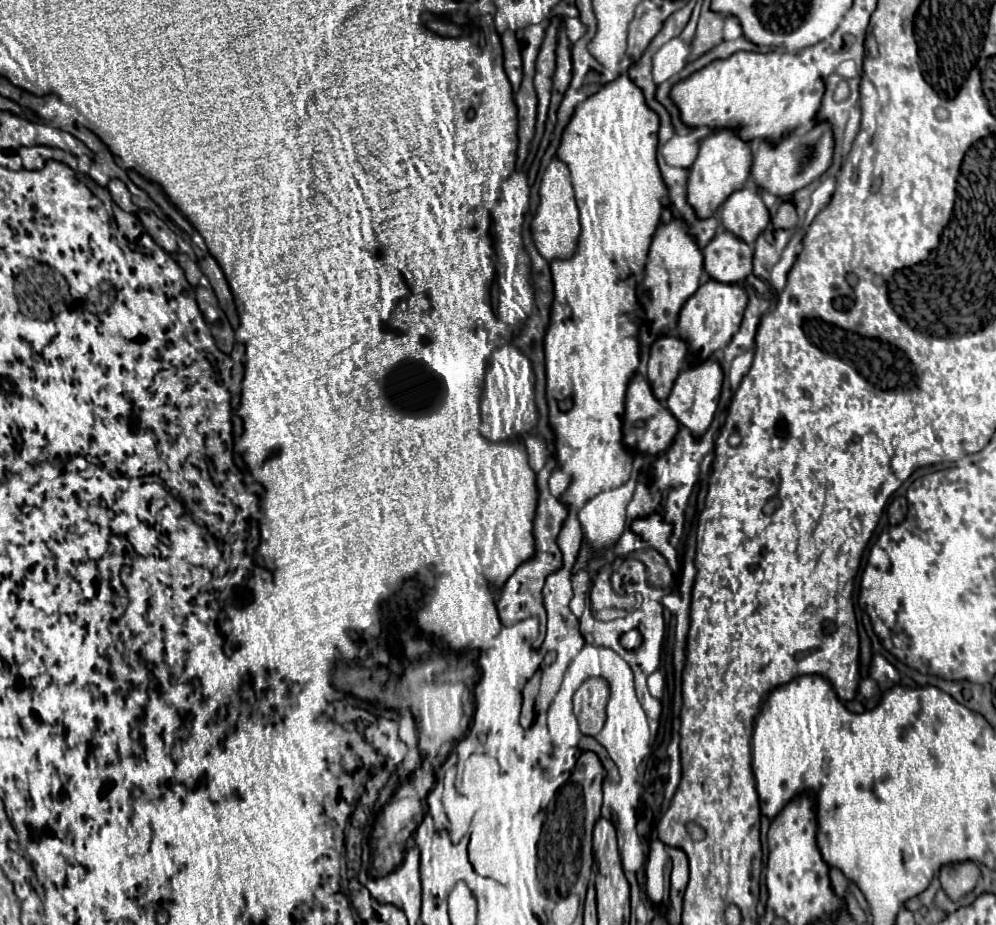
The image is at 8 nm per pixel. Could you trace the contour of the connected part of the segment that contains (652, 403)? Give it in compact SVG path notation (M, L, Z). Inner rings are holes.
M639 371L635 373L635 377L629 383L627 389L627 405L625 405L625 423L623 423L623 443L627 447L633 447L637 451L641 451L643 455L657 455L661 451L665 451L675 433L679 431L679 421L673 417L673 413L665 407L663 401L659 401L653 393L651 393L651 383L647 381L647 377L643 377ZM637 421L643 421L643 427L637 425Z

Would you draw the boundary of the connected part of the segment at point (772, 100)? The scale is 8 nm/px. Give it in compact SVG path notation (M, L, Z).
M739 51L725 61L717 59L717 61L709 63L707 67L693 73L685 81L679 81L671 89L671 97L681 111L681 119L687 125L691 125L691 127L709 125L715 129L733 127L733 129L737 129L739 137L745 141L751 141L757 137L777 141L785 133L797 129L799 125L807 125L807 123L815 121L823 93L825 93L823 79L813 71L813 67L807 65L807 61L801 59L801 55L795 55L795 53L781 55L779 51L771 51L771 53Z

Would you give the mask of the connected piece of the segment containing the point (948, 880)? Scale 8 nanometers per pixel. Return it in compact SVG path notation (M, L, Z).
M971 861L945 865L945 867L941 867L941 873L939 873L941 887L949 895L951 901L957 901L963 895L971 893L973 887L975 887L977 877L979 877L979 869Z

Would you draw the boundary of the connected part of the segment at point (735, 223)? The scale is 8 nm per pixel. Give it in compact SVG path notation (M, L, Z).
M757 185L743 187L727 197L721 211L721 225L747 243L753 243L757 235L769 225L771 215L763 203L761 189Z

